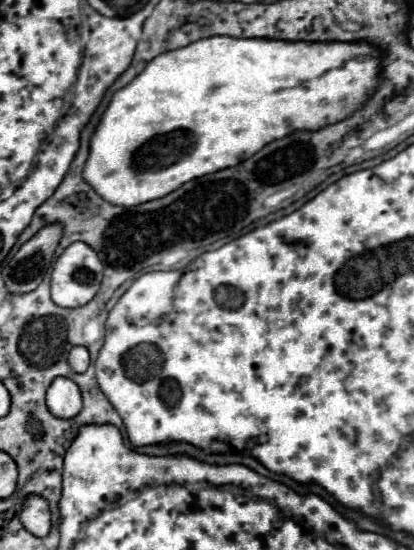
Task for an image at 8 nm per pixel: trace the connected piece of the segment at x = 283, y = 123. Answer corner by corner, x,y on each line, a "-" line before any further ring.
211,36
197,42
191,42
183,48
169,50
165,54
155,56
141,74
137,74
127,86
113,92
109,106
101,114
101,120
89,140
89,158
83,168
83,178
89,186
107,202
117,206
139,206
149,200
157,200
167,196
169,192
177,190
181,184
223,170
237,166
239,162
251,158
259,152
265,144
279,140
293,130
319,130
323,126
335,124
347,116
351,116
357,108
361,108
367,98
377,90
379,84
379,52
367,42
281,42
281,40
265,40
265,38
231,38
231,36

